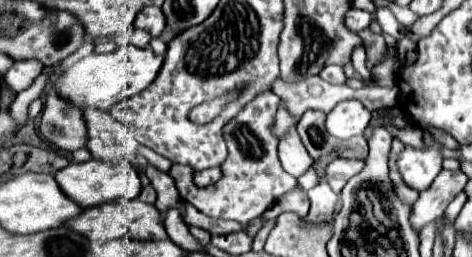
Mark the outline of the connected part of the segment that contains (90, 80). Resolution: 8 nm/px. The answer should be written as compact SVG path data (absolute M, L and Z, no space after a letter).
M126 45L108 55L92 53L84 59L80 59L78 63L74 63L64 75L60 75L56 81L62 85L54 83L54 91L58 97L66 99L80 111L86 111L92 107L108 111L112 105L116 105L116 103L140 93L144 87L148 87L148 83L152 83L152 79L156 77L160 65L162 65L162 57L154 55L154 51L150 47L138 49L134 45Z

